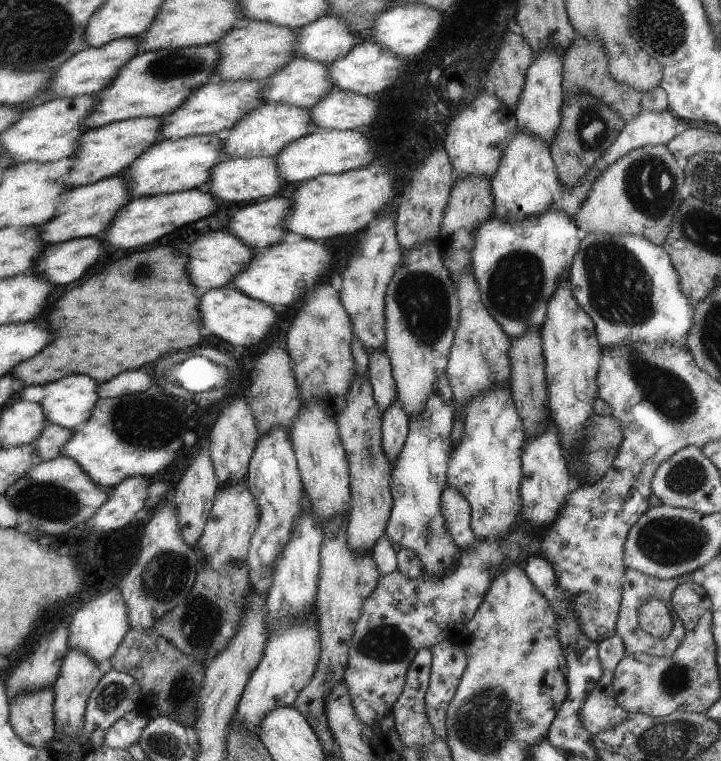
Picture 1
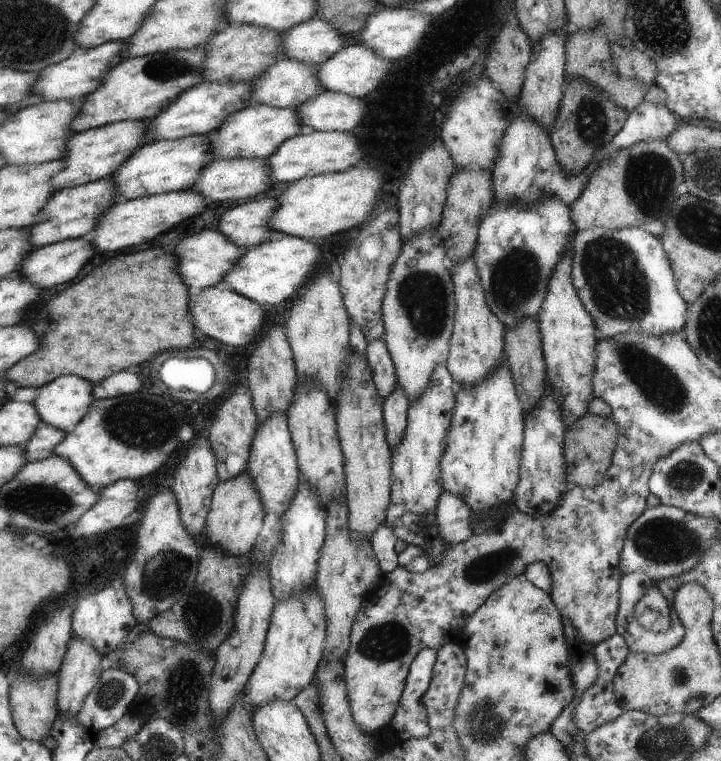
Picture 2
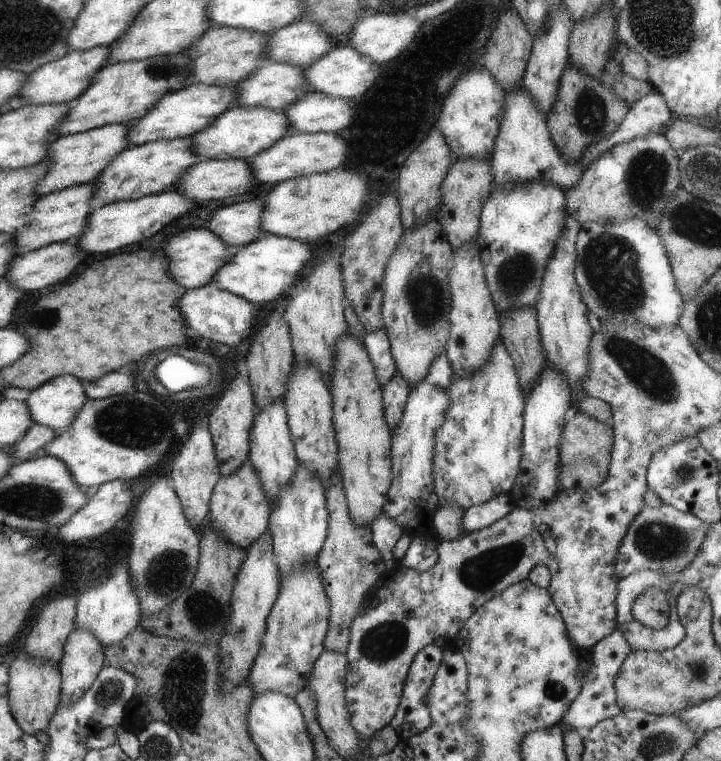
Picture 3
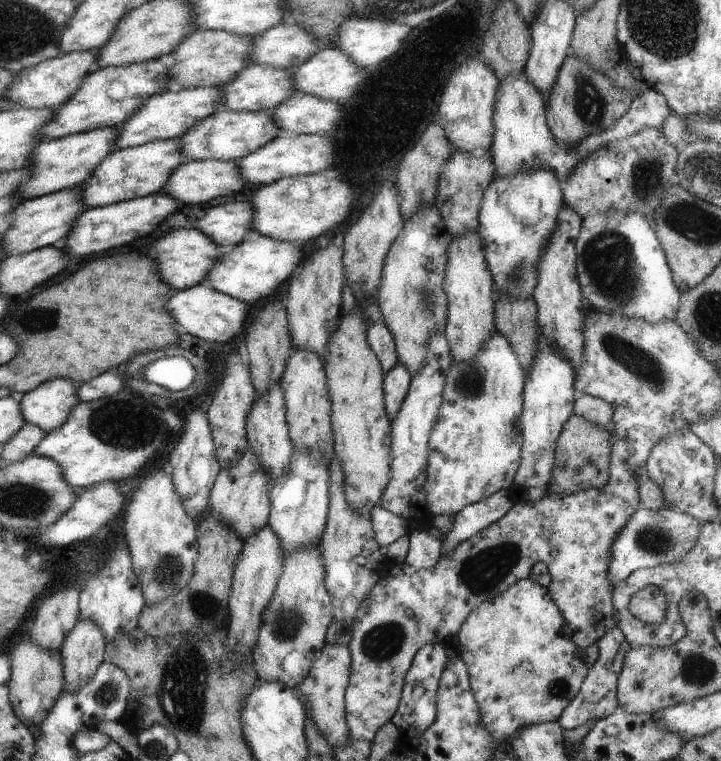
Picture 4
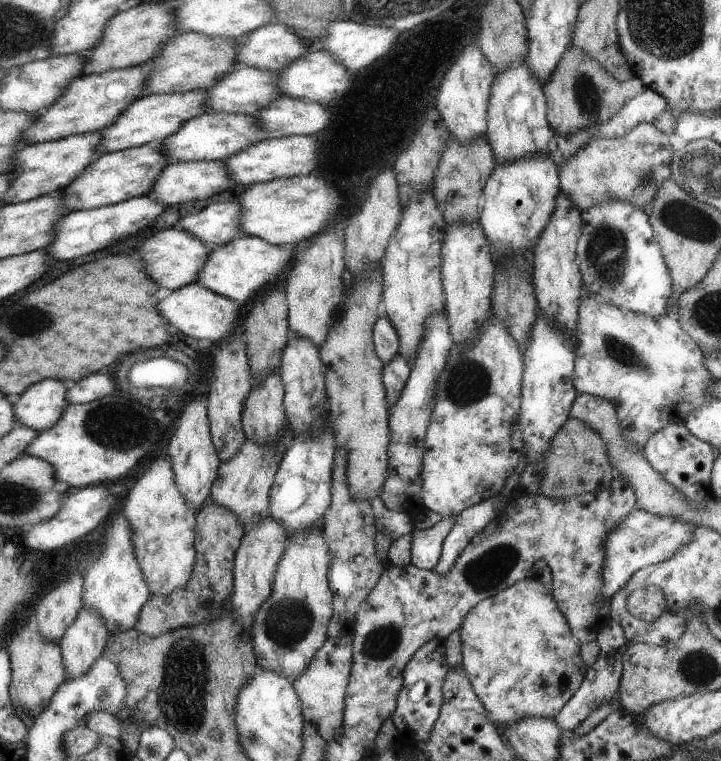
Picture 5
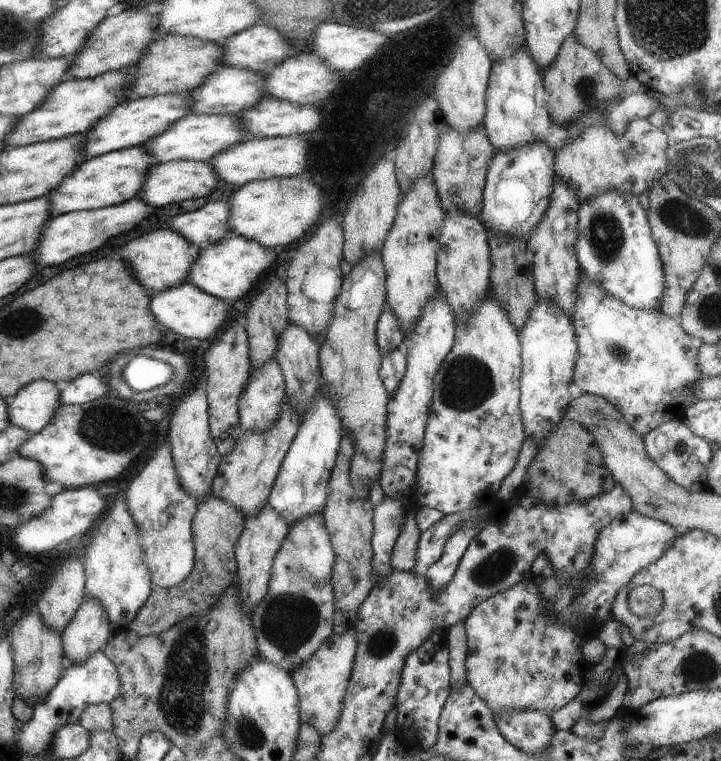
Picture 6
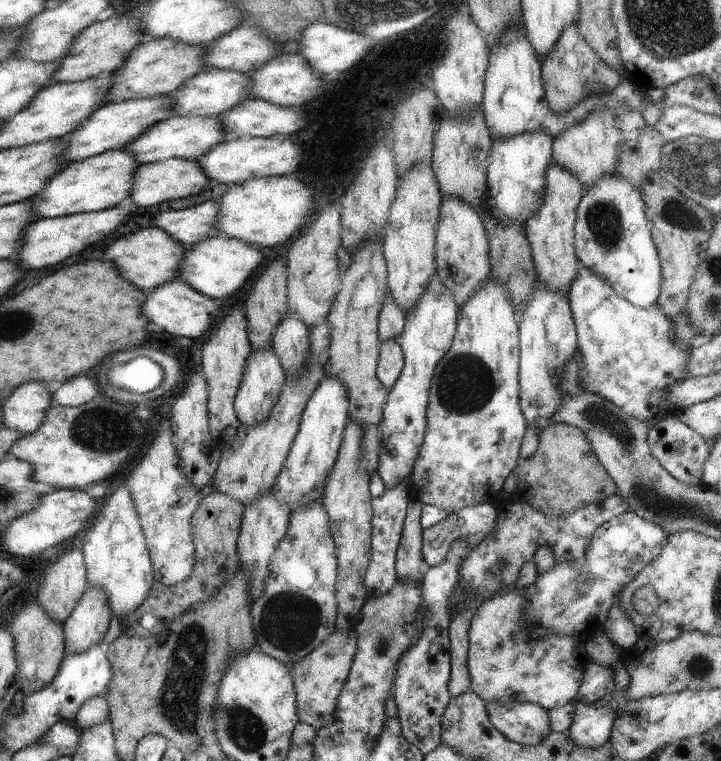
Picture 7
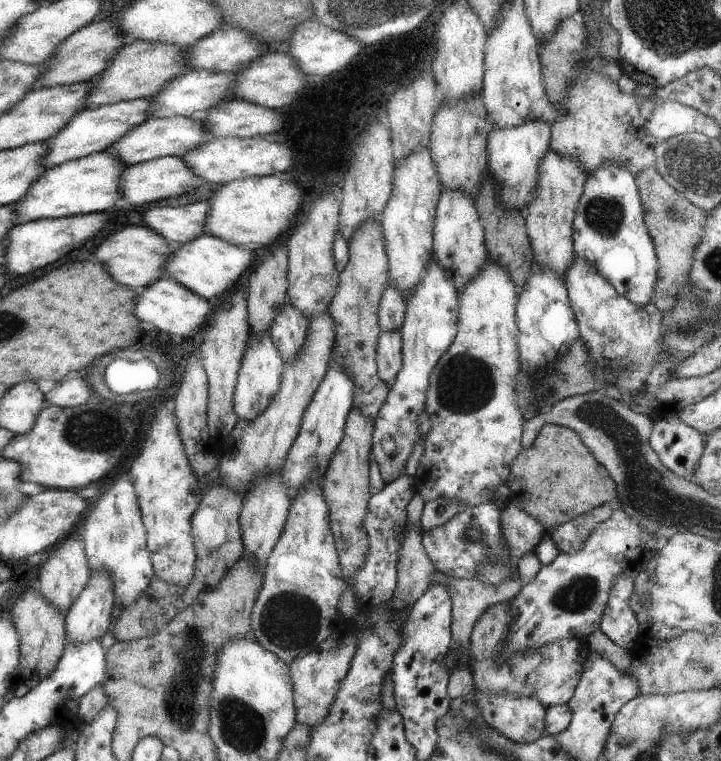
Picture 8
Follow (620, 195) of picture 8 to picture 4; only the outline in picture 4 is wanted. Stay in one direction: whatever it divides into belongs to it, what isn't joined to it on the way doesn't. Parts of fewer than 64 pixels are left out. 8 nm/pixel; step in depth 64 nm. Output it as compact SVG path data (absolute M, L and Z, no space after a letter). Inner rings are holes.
M628 211L595 212L592 216L586 215L582 218L574 250L576 278L586 307L636 317L649 323L674 318L681 292L674 286L663 250L651 225L651 219L647 216Z

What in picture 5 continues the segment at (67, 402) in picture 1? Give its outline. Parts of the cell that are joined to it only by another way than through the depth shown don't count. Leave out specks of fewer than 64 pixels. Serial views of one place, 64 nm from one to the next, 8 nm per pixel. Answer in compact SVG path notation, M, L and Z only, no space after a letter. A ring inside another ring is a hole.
M54 379L31 384L13 404L18 424L37 433L49 429L68 404L64 398L65 392L61 381Z

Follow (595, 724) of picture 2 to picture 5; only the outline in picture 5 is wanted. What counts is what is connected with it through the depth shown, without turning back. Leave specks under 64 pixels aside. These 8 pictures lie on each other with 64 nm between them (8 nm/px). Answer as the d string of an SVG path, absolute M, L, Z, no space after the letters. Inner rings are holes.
M610 619L596 635L596 644L599 646L599 655L594 664L587 667L584 681L577 688L577 691L567 700L566 704L551 718L555 725L563 731L573 731L585 719L589 712L606 704L618 690L618 683L622 674L622 657L628 642L623 637L621 626Z

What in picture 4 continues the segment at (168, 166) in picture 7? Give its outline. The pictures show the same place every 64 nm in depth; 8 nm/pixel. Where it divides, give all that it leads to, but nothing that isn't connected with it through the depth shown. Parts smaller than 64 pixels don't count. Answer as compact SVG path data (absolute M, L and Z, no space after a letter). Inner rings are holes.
M204 159L201 161L187 161L179 164L170 172L165 180L163 187L159 193L169 196L172 200L178 201L178 204L203 204L215 196L223 196L223 194L233 194L239 192L241 186L246 184L242 177L238 176L238 169L234 166L234 162L221 161L216 159Z

